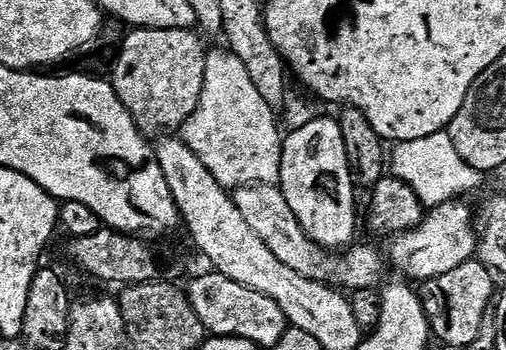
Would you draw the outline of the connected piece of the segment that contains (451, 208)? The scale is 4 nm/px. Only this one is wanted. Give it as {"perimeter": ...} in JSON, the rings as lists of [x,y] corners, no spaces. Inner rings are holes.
{"perimeter":[[[449,201],[443,205],[433,206],[415,229],[397,234],[390,241],[390,261],[404,276],[415,277],[415,282],[421,283],[433,277],[448,275],[448,271],[456,271],[456,267],[460,267],[475,256],[476,233],[475,230],[470,230],[470,209],[462,204],[466,203]]]}

